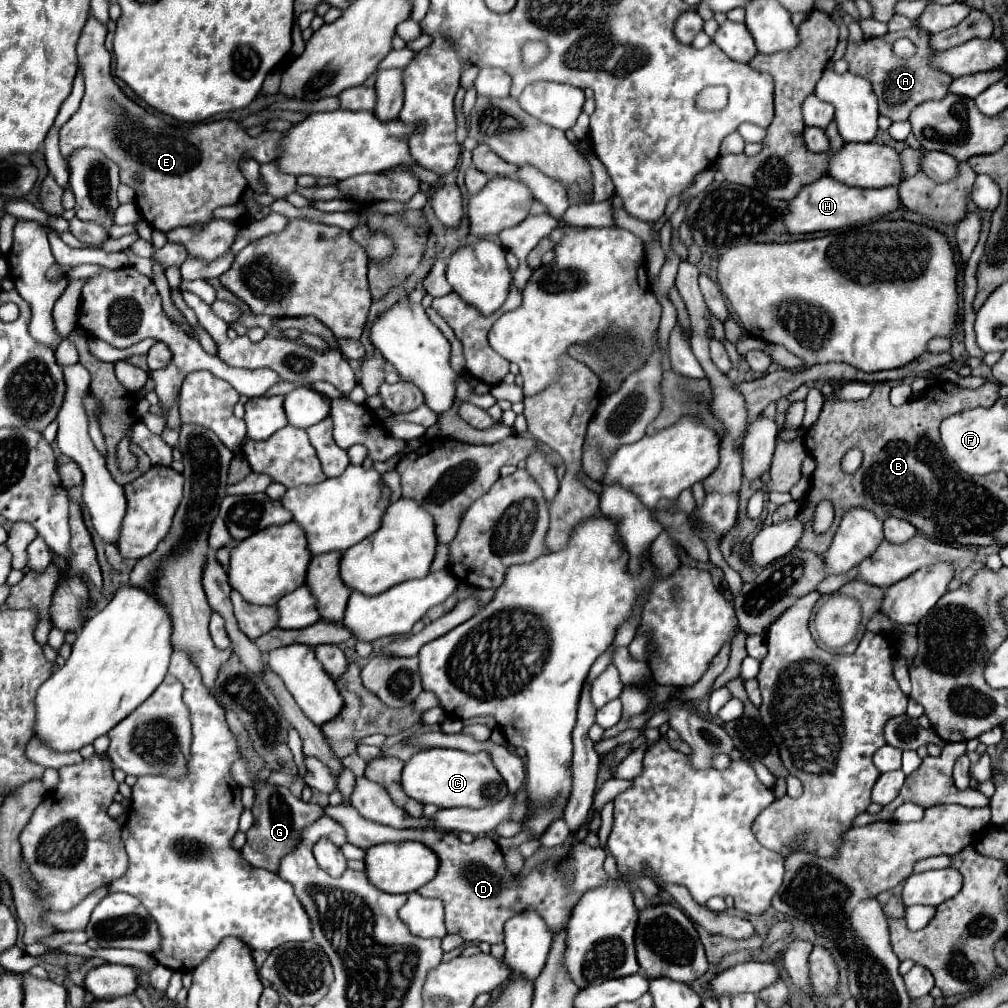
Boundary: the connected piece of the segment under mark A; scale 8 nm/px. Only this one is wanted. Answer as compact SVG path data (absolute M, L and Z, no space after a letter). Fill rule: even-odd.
M901 31L901 33L887 33L885 37L879 39L863 39L859 45L849 43L847 53L845 53L845 61L849 63L849 71L867 79L873 85L873 91L879 99L879 113L889 117L891 121L907 121L909 113L915 105L929 101L929 99L941 99L943 95L947 95L947 87L951 85L951 77L943 75L939 71L931 71L927 59L931 55L931 49L927 45L927 31ZM899 37L909 37L915 47L917 53L913 59L909 61L899 61L891 47L895 43L895 39ZM865 57L865 59L863 59Z

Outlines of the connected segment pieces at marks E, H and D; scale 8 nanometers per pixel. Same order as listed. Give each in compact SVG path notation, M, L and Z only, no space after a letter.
M89 17L87 25L83 27L81 39L77 43L77 55L79 65L83 69L85 77L85 95L81 99L81 105L77 113L63 125L59 133L59 149L63 159L69 159L73 151L79 147L91 147L99 149L103 155L107 155L111 161L115 161L121 169L121 183L135 189L135 205L141 211L143 219L159 231L171 231L183 225L193 223L209 223L211 213L221 205L233 205L247 189L247 179L243 179L239 171L239 159L243 151L251 151L251 155L259 163L269 163L277 157L279 151L279 139L283 133L277 131L265 131L257 137L249 137L241 123L233 119L219 119L209 123L197 123L191 127L165 127L163 119L145 111L141 105L133 103L115 83L111 75L111 55L105 49L105 35L107 27L101 25L97 19Z
M823 175L811 185L805 185L795 199L789 201L787 213L783 215L783 225L791 235L801 233L815 233L815 231L833 231L843 227L867 225L871 221L881 219L883 215L895 211L899 207L897 187L883 187L883 189L861 189L861 187L847 187L837 183L835 179Z
M327 805L325 807L327 815L333 817L335 821L339 821L345 831L347 831L347 839L351 845L357 845L361 849L369 849L373 845L379 843L401 843L401 841L421 841L423 845L427 845L439 859L439 869L433 881L429 881L427 885L423 885L417 893L423 897L435 897L443 901L445 907L445 927L447 933L457 933L461 935L465 941L487 941L489 945L493 943L501 943L503 941L503 925L507 919L513 917L513 913L521 913L525 909L535 909L543 921L547 923L547 929L557 935L559 931L565 929L565 923L569 919L569 915L573 913L573 907L577 905L577 901L591 889L595 887L603 887L607 883L607 873L603 871L603 861L605 861L605 851L601 847L589 847L587 843L575 843L571 847L571 851L567 853L565 859L557 861L557 863L541 863L535 869L531 869L523 879L519 875L513 875L503 859L503 853L499 849L499 845L495 841L491 841L489 837L483 839L475 839L473 843L463 843L455 833L443 833L443 831L435 831L435 829L393 829L387 825L379 825L379 823L371 823L367 819L363 819L355 807L345 807L345 805Z

